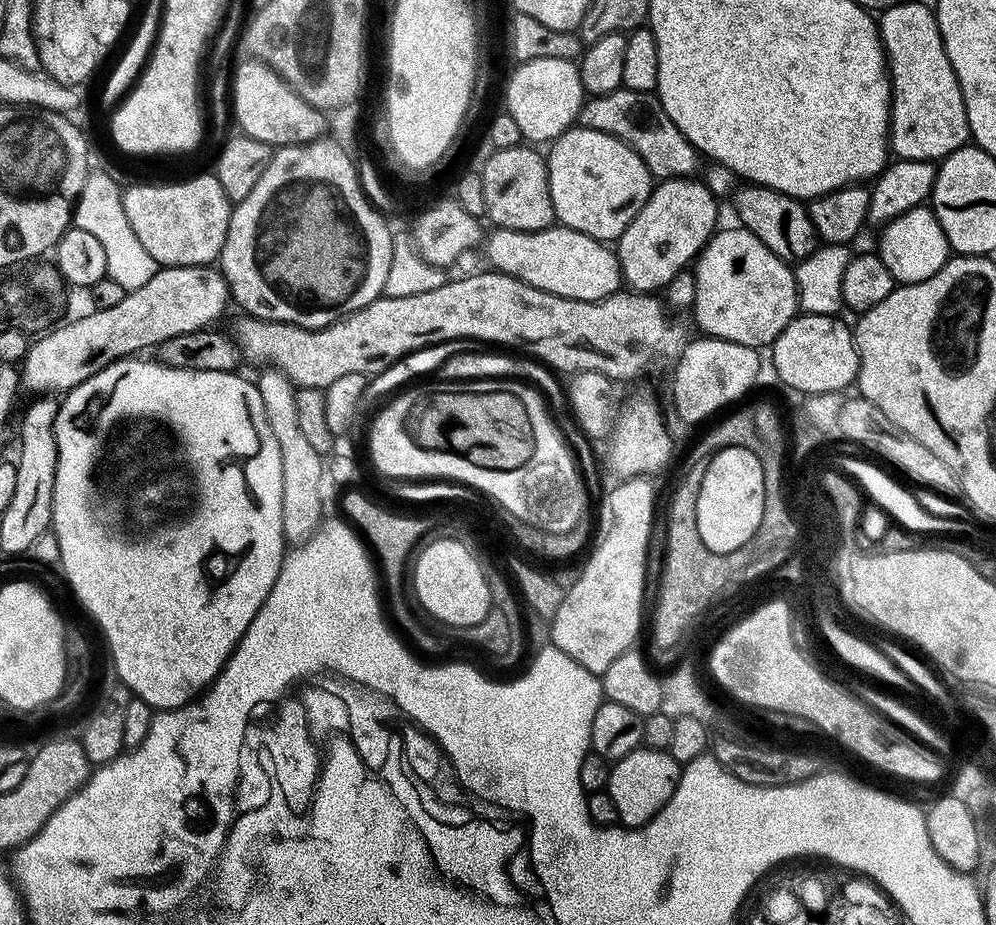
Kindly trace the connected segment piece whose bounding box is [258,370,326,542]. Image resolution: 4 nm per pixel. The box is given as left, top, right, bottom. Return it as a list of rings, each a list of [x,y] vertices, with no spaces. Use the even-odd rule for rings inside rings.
[[[264,370],[258,379],[258,387],[260,389],[260,397],[262,398],[262,406],[266,410],[266,422],[270,422],[270,430],[274,430],[274,438],[278,438],[278,450],[282,454],[282,522],[284,523],[284,539],[288,542],[303,542],[320,527],[322,523],[322,515],[320,511],[323,510],[324,504],[320,501],[320,483],[325,483],[326,480],[326,464],[322,459],[321,453],[314,450],[314,446],[310,446],[310,442],[307,441],[305,435],[302,434],[300,423],[298,423],[298,406],[296,405],[296,388],[291,380],[287,376],[281,376],[279,372],[275,370]]]

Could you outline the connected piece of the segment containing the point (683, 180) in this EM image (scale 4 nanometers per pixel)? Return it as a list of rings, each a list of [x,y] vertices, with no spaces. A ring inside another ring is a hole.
[[[672,176],[669,180],[660,180],[648,195],[648,201],[636,211],[620,239],[615,241],[614,251],[620,262],[620,274],[631,291],[648,294],[663,289],[695,261],[717,231],[718,196],[711,192],[703,179],[696,179],[692,176]]]

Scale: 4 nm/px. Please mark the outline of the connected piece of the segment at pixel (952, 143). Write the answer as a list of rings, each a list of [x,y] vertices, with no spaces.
[[[901,2],[898,6],[883,9],[878,16],[880,41],[888,58],[888,75],[892,82],[892,116],[888,119],[888,142],[893,157],[902,160],[939,162],[954,150],[969,143],[966,102],[954,66],[946,54],[944,39],[936,21],[935,11],[924,4]]]

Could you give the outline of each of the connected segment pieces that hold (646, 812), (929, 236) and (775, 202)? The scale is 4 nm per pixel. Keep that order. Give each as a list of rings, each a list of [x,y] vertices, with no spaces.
[[[641,746],[626,754],[611,765],[608,773],[606,796],[616,807],[616,816],[626,828],[642,828],[660,813],[670,802],[680,781],[681,761],[671,756],[672,752],[662,748]]]
[[[927,207],[909,208],[902,215],[887,221],[882,231],[884,233],[880,236],[879,258],[886,270],[890,270],[890,274],[901,285],[917,284],[930,279],[934,274],[938,274],[938,270],[942,270],[944,263],[950,259],[946,234]]]
[[[745,183],[733,198],[732,204],[740,215],[739,223],[753,232],[775,256],[785,262],[799,262],[818,247],[816,228],[808,216],[807,207],[795,196],[787,196],[761,184]]]

